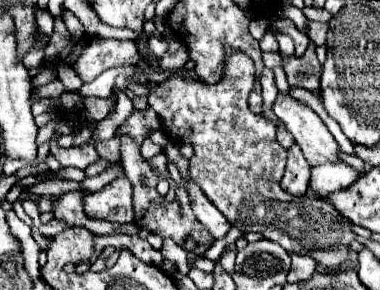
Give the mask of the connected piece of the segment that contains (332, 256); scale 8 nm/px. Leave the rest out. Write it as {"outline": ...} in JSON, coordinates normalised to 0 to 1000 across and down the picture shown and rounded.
{"outline":[[[605,176],[595,197],[589,272],[568,293],[542,293],[505,259],[458,259],[421,286],[395,328],[389,362],[426,403],[432,459],[474,493],[511,500],[511,541],[500,548],[500,603],[542,679],[584,728],[584,741],[642,803],[689,803],[700,824],[742,845],[758,872],[816,872],[832,907],[863,934],[889,928],[921,886],[921,831],[932,831],[926,769],[905,755],[868,700],[837,679],[768,679],[737,652],[737,610],[753,569],[753,521],[726,486],[726,431],[695,397],[668,397],[653,369],[653,321],[668,293],[668,217],[632,176]]]}

